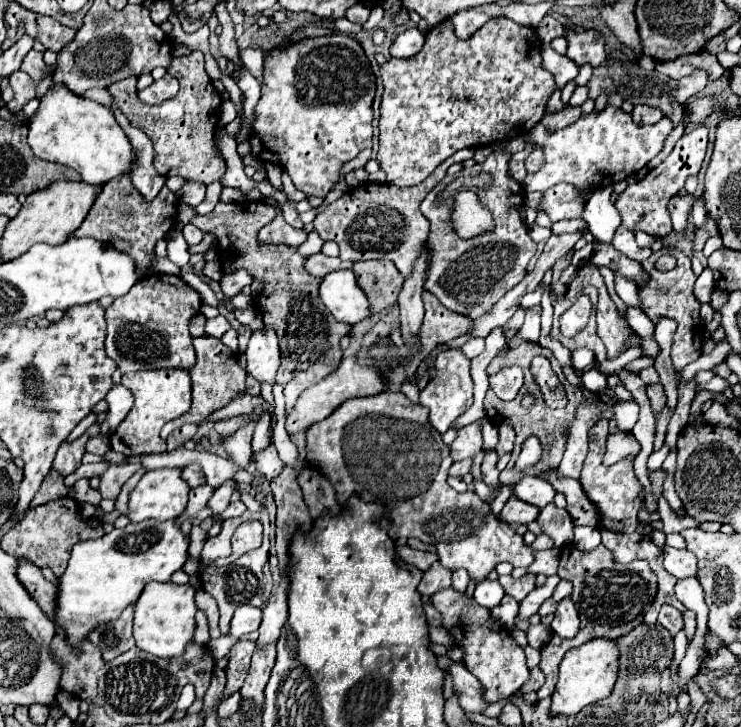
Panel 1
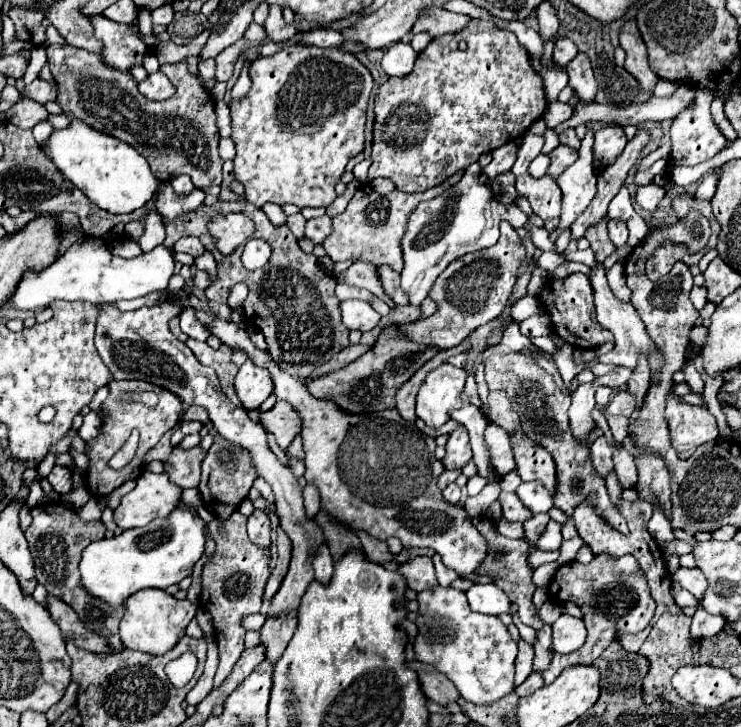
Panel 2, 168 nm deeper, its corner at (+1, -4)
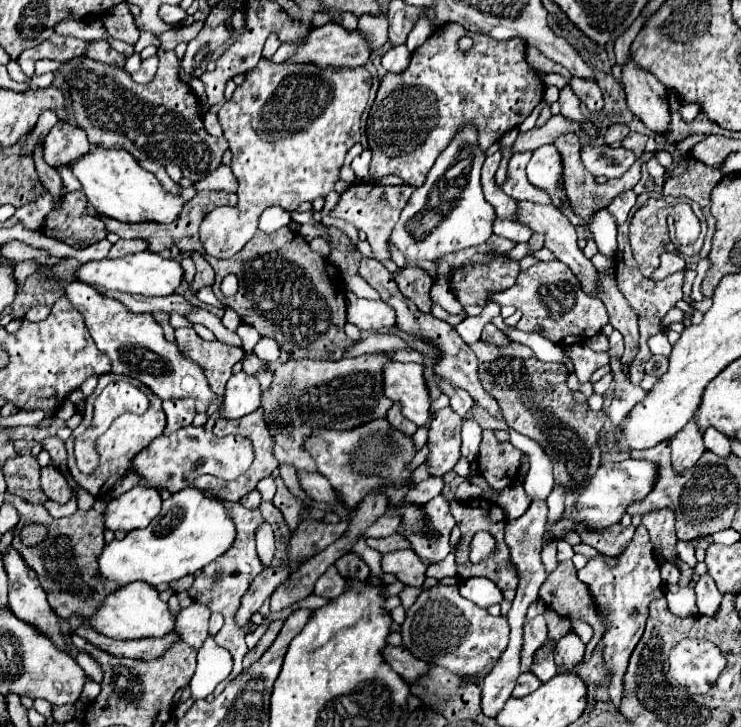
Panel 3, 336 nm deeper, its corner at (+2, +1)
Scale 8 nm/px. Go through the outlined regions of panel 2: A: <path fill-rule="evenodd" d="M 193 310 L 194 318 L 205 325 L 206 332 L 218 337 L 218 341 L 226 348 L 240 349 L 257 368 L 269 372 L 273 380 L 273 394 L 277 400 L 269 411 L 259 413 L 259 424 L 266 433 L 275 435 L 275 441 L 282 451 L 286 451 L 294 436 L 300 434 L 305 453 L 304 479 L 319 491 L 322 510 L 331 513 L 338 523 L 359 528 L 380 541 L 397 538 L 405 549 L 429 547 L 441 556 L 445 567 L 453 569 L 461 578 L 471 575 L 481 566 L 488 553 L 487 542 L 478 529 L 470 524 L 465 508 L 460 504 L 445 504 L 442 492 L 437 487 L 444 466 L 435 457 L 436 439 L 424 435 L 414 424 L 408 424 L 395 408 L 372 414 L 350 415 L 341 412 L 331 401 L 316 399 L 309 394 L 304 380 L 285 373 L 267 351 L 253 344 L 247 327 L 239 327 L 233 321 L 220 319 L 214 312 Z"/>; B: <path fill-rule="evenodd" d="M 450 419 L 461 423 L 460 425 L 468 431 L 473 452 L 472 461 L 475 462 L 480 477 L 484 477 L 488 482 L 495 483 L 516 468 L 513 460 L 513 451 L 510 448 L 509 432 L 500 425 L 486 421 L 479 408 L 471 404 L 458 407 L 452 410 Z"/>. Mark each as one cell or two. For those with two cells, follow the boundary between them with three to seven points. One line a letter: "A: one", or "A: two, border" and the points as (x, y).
A: two, border (277, 399), (284, 400), (297, 413), (300, 421), (300, 433)
B: two, border (488, 422), (482, 437), (485, 443), (488, 462), (493, 471), (500, 477)

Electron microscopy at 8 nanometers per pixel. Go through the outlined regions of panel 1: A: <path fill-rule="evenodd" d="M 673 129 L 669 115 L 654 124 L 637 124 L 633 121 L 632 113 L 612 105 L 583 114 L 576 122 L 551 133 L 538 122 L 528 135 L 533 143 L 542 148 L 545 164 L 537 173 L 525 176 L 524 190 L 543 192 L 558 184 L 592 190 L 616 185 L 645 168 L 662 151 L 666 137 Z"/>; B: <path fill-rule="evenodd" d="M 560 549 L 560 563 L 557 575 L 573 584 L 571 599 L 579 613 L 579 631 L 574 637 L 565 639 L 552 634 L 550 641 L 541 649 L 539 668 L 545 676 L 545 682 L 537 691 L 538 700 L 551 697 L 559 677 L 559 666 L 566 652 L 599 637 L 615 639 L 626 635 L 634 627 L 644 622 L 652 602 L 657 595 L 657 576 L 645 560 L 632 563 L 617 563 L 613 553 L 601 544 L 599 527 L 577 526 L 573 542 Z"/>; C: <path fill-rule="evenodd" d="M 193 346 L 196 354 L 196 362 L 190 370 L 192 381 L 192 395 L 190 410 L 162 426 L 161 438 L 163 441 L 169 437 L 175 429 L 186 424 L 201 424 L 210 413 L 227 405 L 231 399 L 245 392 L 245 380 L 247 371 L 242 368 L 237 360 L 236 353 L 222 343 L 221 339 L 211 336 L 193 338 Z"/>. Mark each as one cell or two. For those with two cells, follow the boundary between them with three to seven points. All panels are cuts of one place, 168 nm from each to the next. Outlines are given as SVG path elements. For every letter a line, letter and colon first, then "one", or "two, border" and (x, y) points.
A: one
B: two, border (573, 542), (581, 550), (590, 550), (600, 544)
C: one

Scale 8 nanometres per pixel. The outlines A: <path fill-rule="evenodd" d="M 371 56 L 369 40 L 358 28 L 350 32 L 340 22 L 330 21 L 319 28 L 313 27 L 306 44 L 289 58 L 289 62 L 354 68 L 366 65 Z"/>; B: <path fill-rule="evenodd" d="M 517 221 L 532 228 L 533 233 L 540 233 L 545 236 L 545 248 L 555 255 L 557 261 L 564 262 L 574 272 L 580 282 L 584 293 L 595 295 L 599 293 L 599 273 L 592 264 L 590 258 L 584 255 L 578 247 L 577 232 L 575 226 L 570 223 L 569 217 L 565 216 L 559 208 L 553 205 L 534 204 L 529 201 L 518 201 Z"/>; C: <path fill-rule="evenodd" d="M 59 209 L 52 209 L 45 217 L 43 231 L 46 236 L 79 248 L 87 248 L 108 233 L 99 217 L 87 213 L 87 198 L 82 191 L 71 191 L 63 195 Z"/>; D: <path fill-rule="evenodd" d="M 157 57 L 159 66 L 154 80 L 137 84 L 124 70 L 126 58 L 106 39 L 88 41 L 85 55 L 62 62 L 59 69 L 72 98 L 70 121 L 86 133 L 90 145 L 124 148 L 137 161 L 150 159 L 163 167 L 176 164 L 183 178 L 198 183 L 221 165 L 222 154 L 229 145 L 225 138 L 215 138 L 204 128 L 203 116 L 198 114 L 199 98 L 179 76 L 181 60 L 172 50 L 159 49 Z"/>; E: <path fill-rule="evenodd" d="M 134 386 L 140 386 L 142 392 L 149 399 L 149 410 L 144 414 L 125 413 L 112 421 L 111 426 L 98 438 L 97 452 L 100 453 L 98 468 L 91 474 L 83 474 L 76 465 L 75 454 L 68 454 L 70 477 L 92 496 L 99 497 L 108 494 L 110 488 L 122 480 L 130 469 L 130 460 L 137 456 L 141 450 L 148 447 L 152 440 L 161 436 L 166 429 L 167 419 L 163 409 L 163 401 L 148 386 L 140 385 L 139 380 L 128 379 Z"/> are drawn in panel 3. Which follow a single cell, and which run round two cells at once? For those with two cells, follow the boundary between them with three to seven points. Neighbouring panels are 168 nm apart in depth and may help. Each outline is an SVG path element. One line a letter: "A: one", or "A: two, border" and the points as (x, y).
A: one
B: one
C: one
D: two, border (84, 55), (101, 62), (123, 67)
E: one

